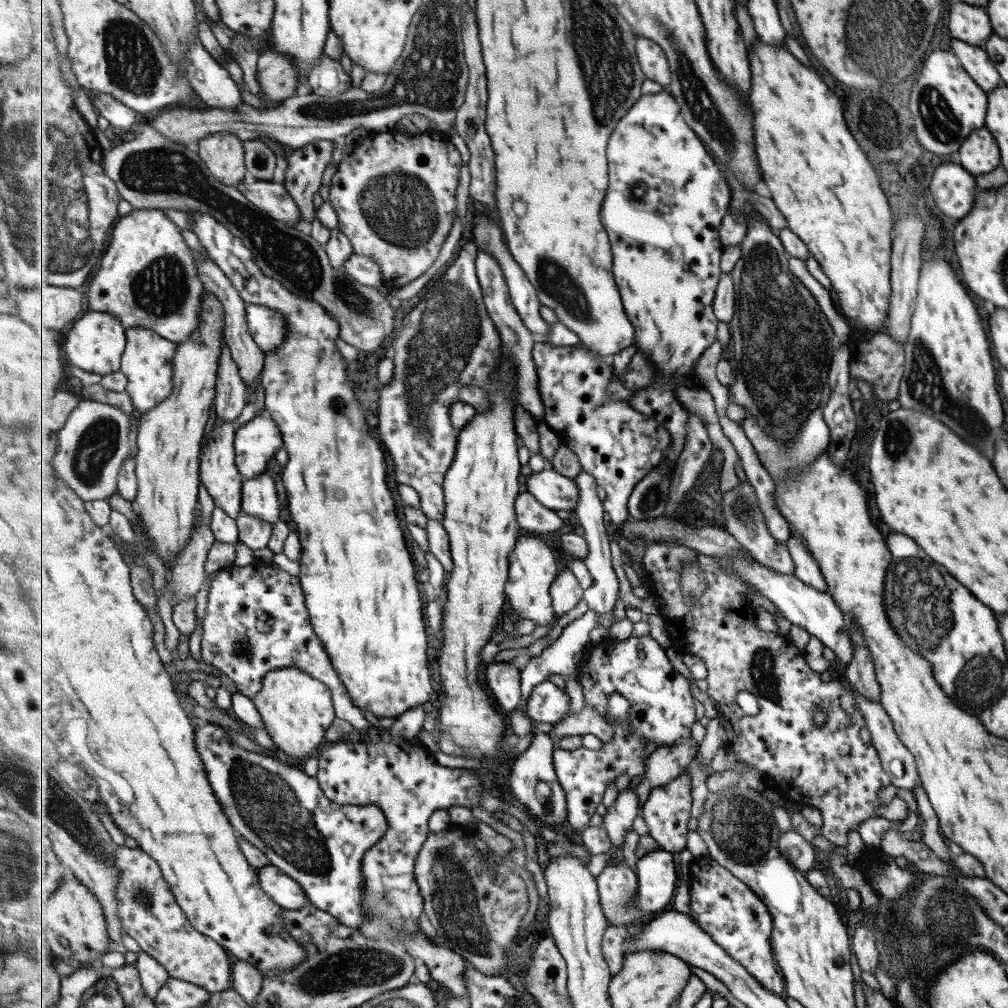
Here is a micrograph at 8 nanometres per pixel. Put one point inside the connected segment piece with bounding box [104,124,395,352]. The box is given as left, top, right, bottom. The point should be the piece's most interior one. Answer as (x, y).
(152, 172)

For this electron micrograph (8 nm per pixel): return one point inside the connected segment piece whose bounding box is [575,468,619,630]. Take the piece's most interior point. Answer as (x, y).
(601, 597)

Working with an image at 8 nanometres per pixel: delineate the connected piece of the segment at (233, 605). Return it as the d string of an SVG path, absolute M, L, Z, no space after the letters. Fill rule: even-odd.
M255 560L244 567L233 564L211 575L206 615L203 619L202 658L205 663L213 665L224 673L239 691L252 699L263 688L266 675L271 670L295 666L330 687L334 694L337 717L347 720L362 733L371 728L367 718L363 716L363 710L355 706L347 687L335 670L326 646L323 646L322 639L315 632L300 576L293 576L281 570L278 565L262 564L260 560Z

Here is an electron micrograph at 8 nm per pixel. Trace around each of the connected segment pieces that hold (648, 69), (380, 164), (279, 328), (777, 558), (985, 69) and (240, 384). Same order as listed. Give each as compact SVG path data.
M639 37L636 51L646 78L659 82L667 89L667 84L673 82L673 71L671 70L666 51L662 49L662 46L659 46L658 42L650 38Z
M383 130L383 131L370 131L366 137L358 143L350 154L347 154L339 165L337 170L332 175L330 186L330 198L329 202L336 211L338 217L338 227L349 237L351 240L354 253L358 255L370 256L375 258L375 262L381 267L383 273L383 280L385 285L393 286L394 288L404 287L417 280L419 276L423 276L439 258L439 252L453 228L453 220L455 220L455 206L457 206L457 198L455 198L455 192L457 192L457 186L459 186L459 172L461 172L461 152L455 148L455 144L451 142L451 138L443 132L435 132L433 136L431 133L423 132L422 134L416 134L410 136L400 130Z
M248 304L245 312L249 324L247 328L264 353L277 351L283 346L289 333L289 322L281 312L257 304Z
M749 480L723 493L721 503L724 507L723 516L726 530L735 536L744 548L747 548L765 566L771 567L771 570L775 570L779 574L793 574L795 576L796 562L791 556L790 549L771 534L756 488Z
M951 38L951 46L946 49L957 57L961 68L985 94L992 88L1004 85L983 49L953 38Z
M223 336L224 347L219 361L218 392L216 393L217 423L231 423L241 416L248 404L248 386L239 372L239 366L233 359L231 349Z

